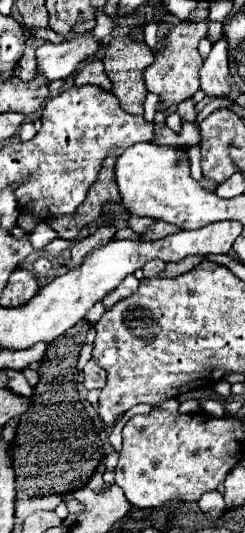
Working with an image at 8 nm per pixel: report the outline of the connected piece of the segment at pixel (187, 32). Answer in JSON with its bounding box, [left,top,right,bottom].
[145,21,207,109]

